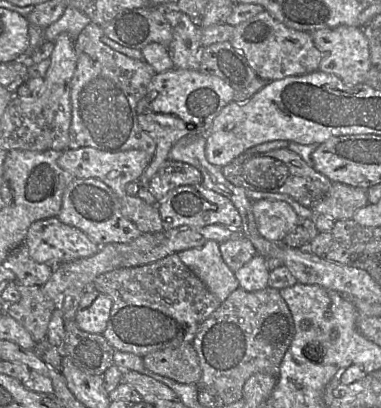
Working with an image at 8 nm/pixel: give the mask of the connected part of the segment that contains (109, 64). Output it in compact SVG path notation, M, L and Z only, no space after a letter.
M90 22L75 40L77 64L71 87L72 121L69 149L94 147L117 152L143 150L154 156L156 141L139 125L137 104L156 71L147 62L130 58L101 41L103 28Z

